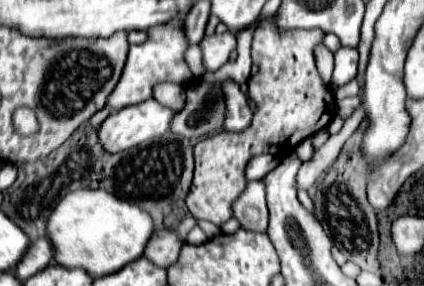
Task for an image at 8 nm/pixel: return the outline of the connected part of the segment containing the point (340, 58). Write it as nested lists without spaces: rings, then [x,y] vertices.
[[[339,47],[335,51],[335,71],[333,71],[331,85],[339,87],[339,85],[345,85],[351,79],[355,79],[355,75],[357,75],[357,61],[359,61],[357,49],[353,49],[353,47]]]

